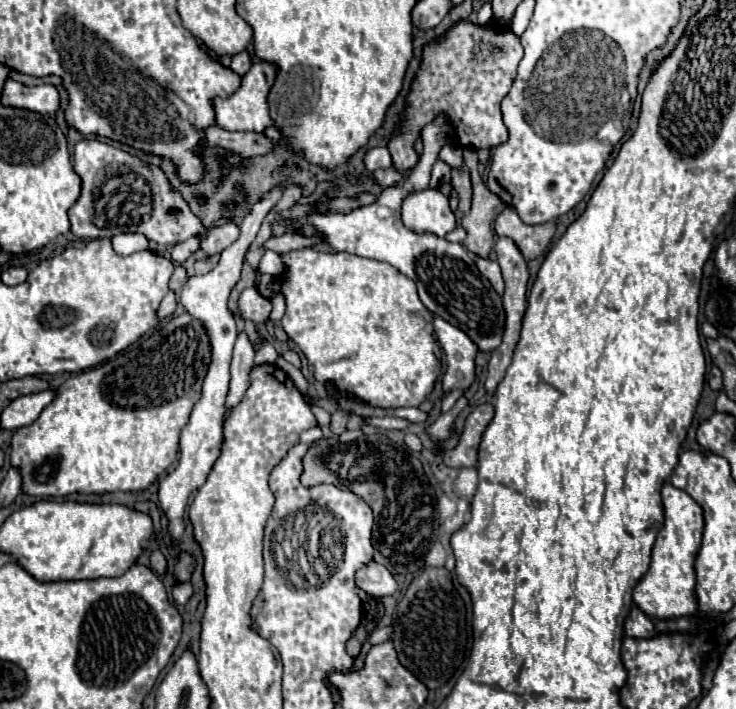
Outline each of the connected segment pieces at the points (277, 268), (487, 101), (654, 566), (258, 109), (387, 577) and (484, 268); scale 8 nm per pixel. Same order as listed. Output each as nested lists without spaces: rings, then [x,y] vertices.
[[[266,250],[264,256],[262,256],[260,262],[258,262],[258,272],[260,272],[260,274],[272,274],[272,276],[278,276],[278,274],[282,274],[282,270],[284,270],[284,264],[282,264],[280,254]]]
[[[458,22],[442,38],[426,44],[422,70],[414,80],[406,106],[406,122],[402,130],[390,140],[388,150],[394,160],[394,168],[408,170],[418,162],[414,142],[420,138],[422,126],[434,120],[438,112],[446,112],[456,132],[452,140],[456,146],[494,148],[508,140],[508,130],[502,122],[500,102],[510,90],[518,62],[522,60],[520,38],[512,30],[500,32],[496,26],[480,28],[472,22]]]
[[[664,484],[661,491],[664,523],[656,536],[652,548],[652,562],[644,578],[636,584],[634,602],[646,616],[658,620],[674,620],[682,616],[700,616],[698,600],[696,600],[696,574],[694,560],[702,542],[704,516],[698,502],[694,502],[684,490],[674,488],[672,484]]]
[[[256,62],[252,68],[240,78],[240,88],[230,94],[228,98],[214,98],[214,122],[216,126],[224,130],[252,130],[262,132],[264,128],[272,126],[272,120],[268,116],[268,92],[274,84],[276,66],[268,62]]]
[[[374,560],[356,572],[356,584],[370,596],[392,596],[396,592],[396,580],[390,570]]]
[[[474,256],[474,260],[476,260],[476,264],[478,264],[478,270],[492,282],[494,290],[496,290],[498,294],[502,294],[502,292],[504,292],[504,280],[498,262],[494,262],[494,260],[490,260],[490,258],[480,258],[480,256]]]

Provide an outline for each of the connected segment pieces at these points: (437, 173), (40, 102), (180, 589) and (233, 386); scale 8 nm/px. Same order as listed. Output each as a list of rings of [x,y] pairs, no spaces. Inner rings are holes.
[[[437,159],[433,165],[429,188],[438,189],[438,185],[440,188],[443,184],[451,181],[451,170],[452,168],[448,164]]]
[[[8,80],[2,94],[2,104],[14,108],[26,108],[38,114],[54,114],[60,108],[60,92],[52,84],[24,86]]]
[[[176,584],[172,590],[172,598],[176,604],[186,604],[188,598],[192,596],[192,586],[190,584]]]
[[[238,332],[236,344],[234,344],[234,356],[232,356],[232,380],[230,380],[230,392],[226,406],[232,408],[240,402],[244,396],[248,384],[250,384],[250,370],[254,368],[254,346],[248,340],[246,332]]]

